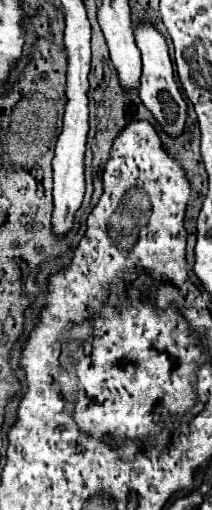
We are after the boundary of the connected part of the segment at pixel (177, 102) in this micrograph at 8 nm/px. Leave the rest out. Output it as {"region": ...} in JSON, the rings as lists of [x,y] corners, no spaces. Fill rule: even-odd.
{"region":[[[140,21],[134,27],[134,37],[136,37],[136,45],[142,53],[142,77],[140,77],[140,87],[138,87],[140,89],[140,99],[154,113],[154,117],[160,121],[162,129],[168,135],[176,137],[184,131],[186,103],[184,103],[184,99],[178,91],[178,85],[174,81],[174,69],[172,69],[172,61],[170,61],[170,55],[168,55],[166,37],[150,21]]]}

